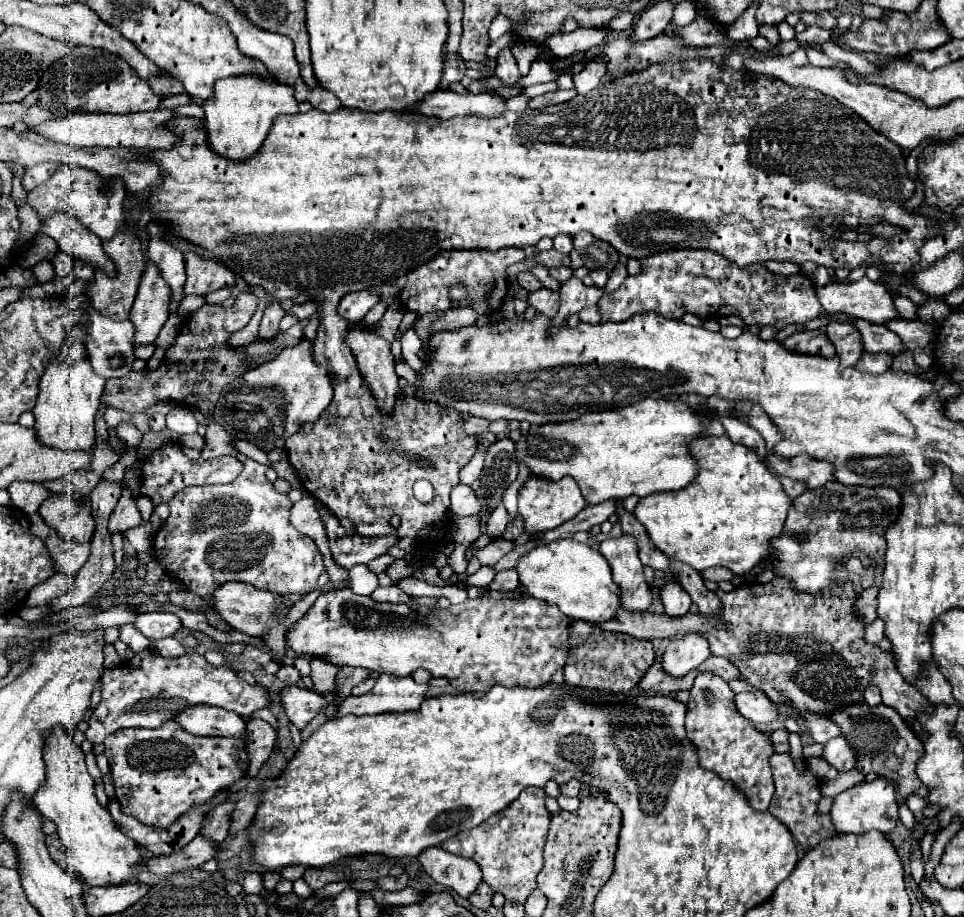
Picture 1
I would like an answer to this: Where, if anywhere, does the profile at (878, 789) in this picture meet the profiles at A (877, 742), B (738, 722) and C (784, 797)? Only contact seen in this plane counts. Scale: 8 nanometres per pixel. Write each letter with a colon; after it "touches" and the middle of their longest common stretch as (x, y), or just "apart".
A: touches (891, 783)
B: apart
C: touches (831, 824)

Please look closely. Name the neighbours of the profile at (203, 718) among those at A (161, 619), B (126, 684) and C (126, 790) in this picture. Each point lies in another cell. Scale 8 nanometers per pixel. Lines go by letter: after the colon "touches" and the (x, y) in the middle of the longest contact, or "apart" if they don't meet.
A: apart
B: touches (211, 705)
C: touches (205, 736)

